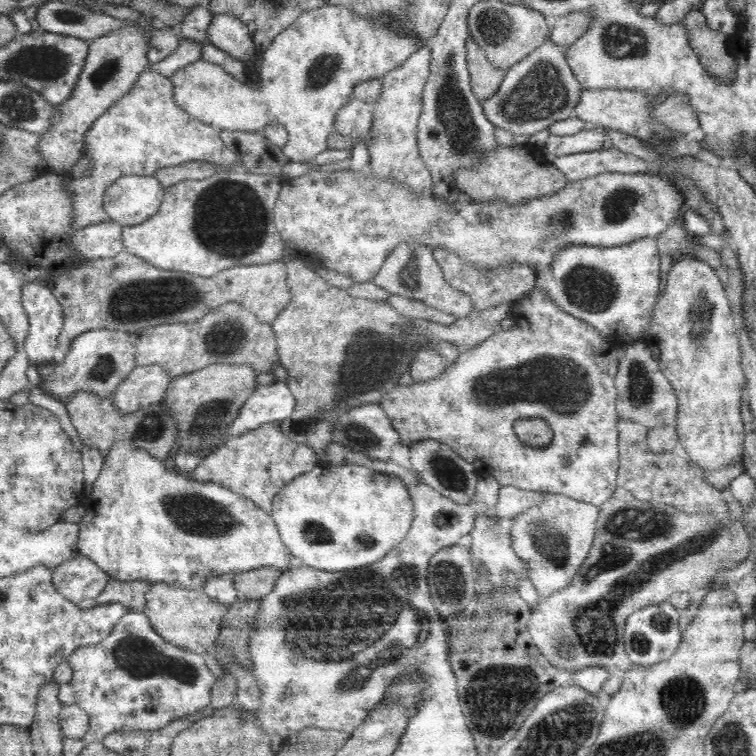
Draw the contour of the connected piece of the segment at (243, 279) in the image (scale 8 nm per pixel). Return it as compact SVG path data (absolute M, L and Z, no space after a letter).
M125 250L113 258L82 261L80 268L74 268L74 270L57 276L48 282L47 286L63 308L64 324L56 342L56 348L64 354L69 351L74 338L83 332L108 329L136 334L143 328L162 323L191 323L199 321L205 314L208 314L210 309L231 302L244 305L248 311L256 315L256 319L272 324L292 298L287 285L287 264L282 261L228 268L210 278L204 278L185 272L155 268L146 260Z

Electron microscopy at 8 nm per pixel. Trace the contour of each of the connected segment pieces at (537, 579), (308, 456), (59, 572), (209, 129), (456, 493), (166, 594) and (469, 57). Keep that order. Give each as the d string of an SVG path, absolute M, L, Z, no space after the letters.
M544 492L540 506L526 508L506 523L512 535L512 547L516 555L526 561L528 579L540 596L548 598L570 586L592 548L598 516L599 508L593 504Z
M268 421L258 428L240 436L230 437L224 444L220 444L214 452L203 458L203 461L190 472L190 476L198 482L221 484L232 492L252 500L258 508L270 515L274 496L296 476L310 472L319 463L314 449L307 444L289 439L280 429L278 421Z
M78 554L68 562L62 562L52 572L54 589L74 604L86 598L95 599L110 579L111 576L83 554Z
M150 69L141 72L132 90L96 120L86 134L85 142L92 169L81 177L66 175L65 180L72 201L71 230L76 231L109 220L104 209L104 196L120 176L155 176L156 170L196 160L215 164L219 166L218 170L243 165L222 141L220 130L188 115L174 101L174 83Z
M418 440L409 447L409 460L424 483L458 504L473 504L478 478L475 465L458 456L447 444L437 440Z
M164 582L151 583L145 599L147 604L144 613L154 631L169 645L200 655L213 650L221 634L222 620L230 612L230 607L212 600L203 589L190 590L181 586L168 586Z
M472 35L466 41L466 60L471 76L471 88L478 100L482 102L492 96L498 85L505 77L505 71L494 67L484 49L472 39Z

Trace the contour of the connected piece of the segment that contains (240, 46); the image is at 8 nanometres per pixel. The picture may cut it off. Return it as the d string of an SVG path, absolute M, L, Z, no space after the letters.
M231 14L213 16L207 29L211 43L220 50L232 55L232 58L246 62L256 54L253 35L250 35L247 23Z

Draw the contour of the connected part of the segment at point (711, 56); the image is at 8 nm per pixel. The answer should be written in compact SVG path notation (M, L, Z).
M692 8L681 19L689 36L689 43L699 61L716 79L733 81L737 62L728 51L728 35L712 30L699 8Z

